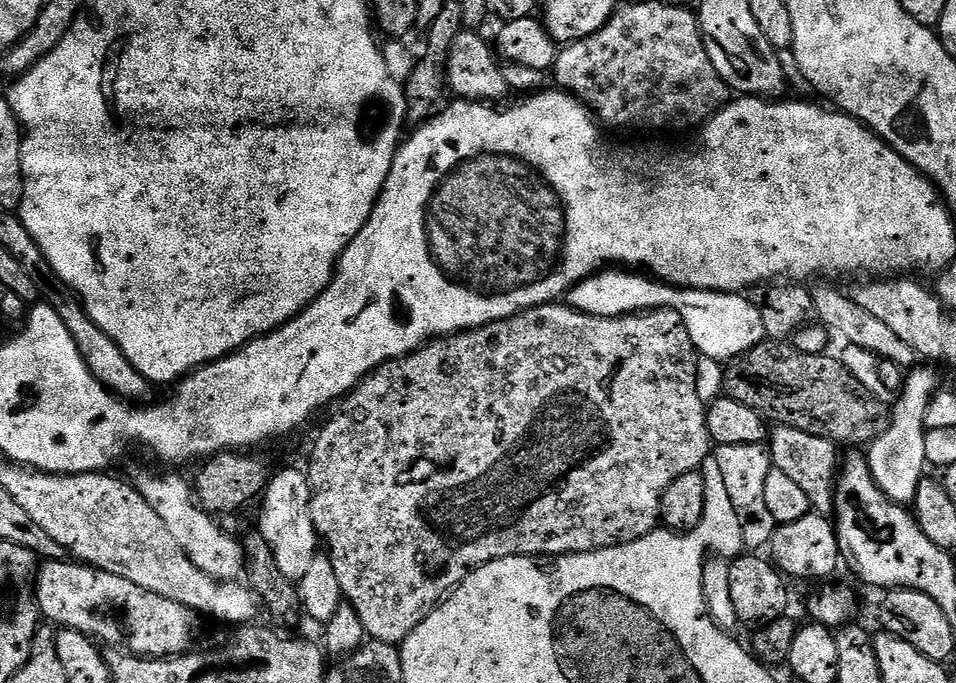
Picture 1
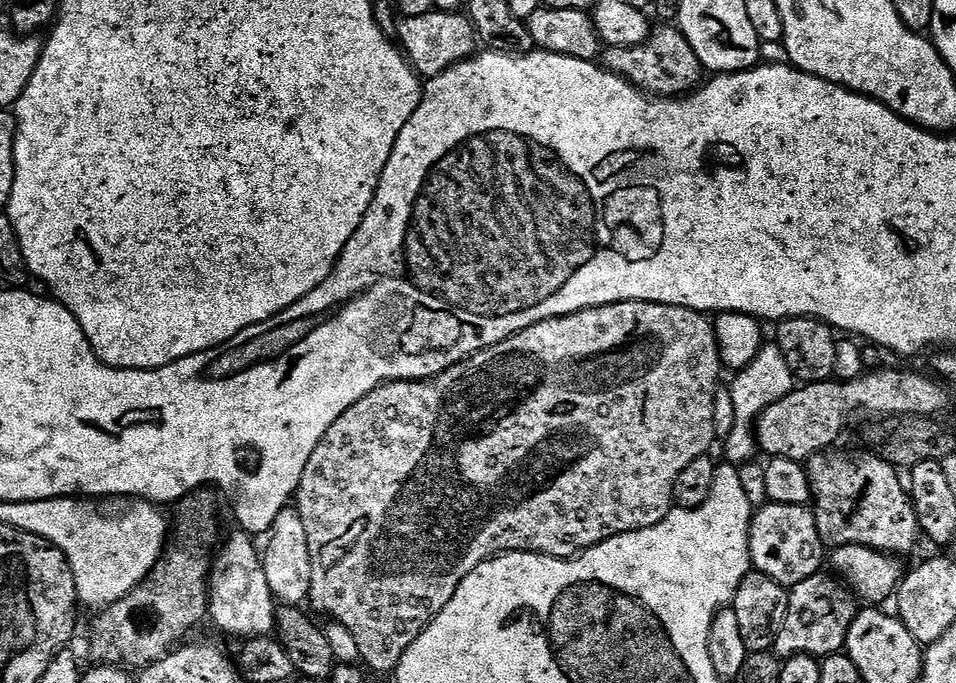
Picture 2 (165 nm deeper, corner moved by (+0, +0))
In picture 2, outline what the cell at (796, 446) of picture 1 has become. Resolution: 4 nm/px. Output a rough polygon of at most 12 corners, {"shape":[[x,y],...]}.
{"shape":[[806,461],[820,540],[903,558],[922,540],[897,465]]}

